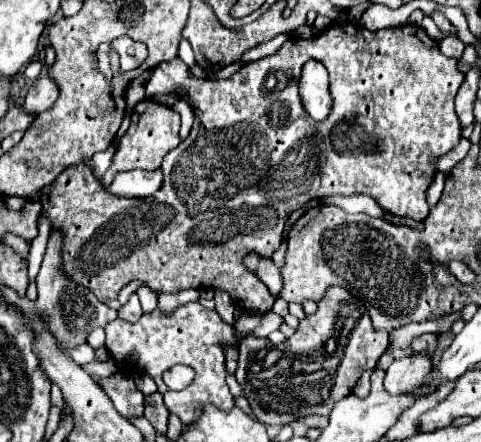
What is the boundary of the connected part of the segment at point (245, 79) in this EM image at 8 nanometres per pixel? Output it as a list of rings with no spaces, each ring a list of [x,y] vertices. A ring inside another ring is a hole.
[[[335,22],[329,28],[317,32],[313,38],[289,38],[273,56],[265,56],[257,62],[249,62],[243,64],[241,70],[225,80],[215,80],[215,78],[195,78],[187,64],[181,58],[173,58],[169,62],[161,62],[159,66],[153,68],[153,74],[147,82],[147,94],[149,96],[159,96],[159,94],[175,94],[179,98],[185,98],[195,114],[195,122],[193,128],[189,132],[189,136],[185,138],[185,142],[181,142],[177,148],[173,148],[161,164],[161,172],[165,176],[163,186],[149,198],[141,198],[141,200],[131,200],[131,198],[121,198],[121,196],[113,196],[109,194],[99,182],[97,178],[91,174],[91,170],[81,162],[75,166],[65,168],[57,180],[49,186],[45,186],[41,190],[41,204],[43,210],[49,214],[51,218],[51,226],[61,228],[63,230],[63,246],[65,246],[65,274],[69,274],[69,278],[73,278],[75,282],[81,282],[83,286],[87,286],[103,304],[107,304],[109,300],[115,300],[119,290],[123,286],[127,286],[131,280],[143,280],[147,282],[147,286],[153,292],[177,292],[177,288],[185,288],[185,286],[217,286],[221,290],[225,290],[231,300],[243,308],[243,310],[255,310],[255,312],[269,312],[275,298],[269,292],[269,288],[249,270],[245,270],[241,266],[241,260],[245,254],[249,252],[257,252],[257,254],[273,254],[277,250],[277,246],[281,244],[281,232],[283,226],[287,222],[287,218],[291,216],[291,212],[295,212],[297,208],[305,206],[309,200],[315,198],[325,198],[325,196],[333,196],[333,194],[341,194],[341,196],[353,196],[353,194],[365,194],[371,196],[385,212],[393,214],[393,216],[407,216],[413,218],[417,222],[423,222],[429,214],[429,206],[425,200],[425,190],[429,188],[433,174],[435,174],[435,160],[437,156],[449,152],[453,146],[456,146],[461,136],[461,126],[453,108],[453,100],[455,94],[459,90],[459,86],[463,84],[463,74],[457,70],[457,60],[447,58],[441,54],[439,44],[435,40],[431,40],[427,36],[427,32],[419,26],[397,26],[397,28],[387,28],[387,30],[377,30],[377,32],[369,32],[365,30],[361,24],[355,22]],[[307,60],[317,60],[323,62],[323,66],[329,72],[329,84],[331,84],[331,96],[333,96],[333,110],[327,116],[325,122],[315,122],[311,120],[301,104],[299,92],[297,92],[297,84],[301,78],[301,68]]]

